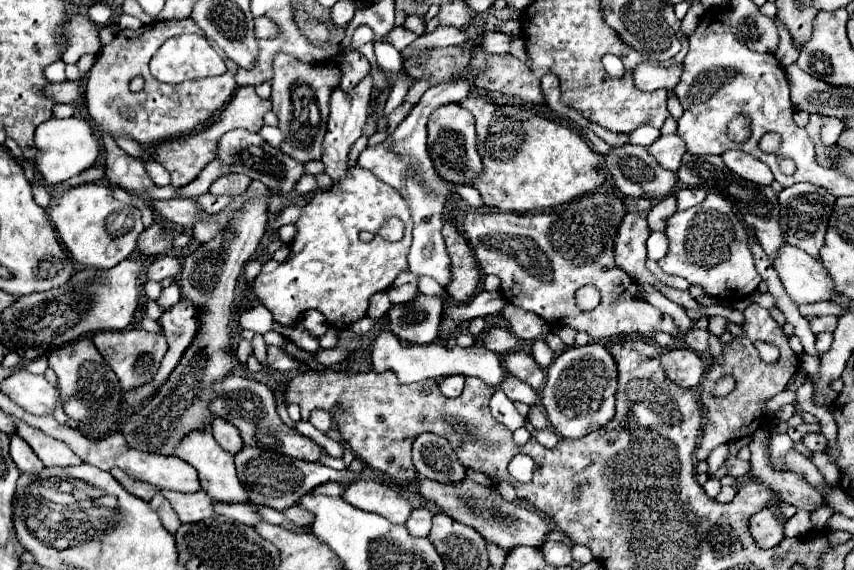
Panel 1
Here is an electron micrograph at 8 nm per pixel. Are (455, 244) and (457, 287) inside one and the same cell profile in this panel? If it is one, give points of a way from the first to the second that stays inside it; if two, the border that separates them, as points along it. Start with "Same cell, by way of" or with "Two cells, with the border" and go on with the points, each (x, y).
Same cell, by way of (466, 266)

